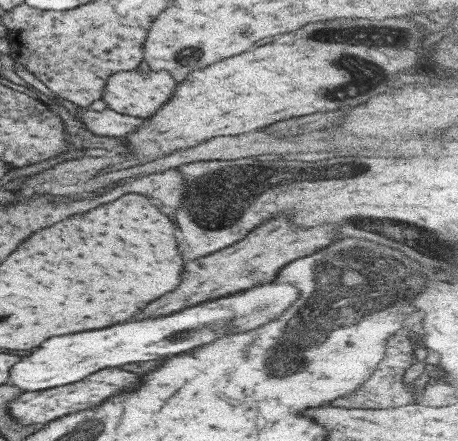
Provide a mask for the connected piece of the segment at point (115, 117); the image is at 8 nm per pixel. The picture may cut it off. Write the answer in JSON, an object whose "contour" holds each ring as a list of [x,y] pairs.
{"contour":[[[55,95],[57,101],[70,114],[74,115],[77,120],[85,124],[85,129],[97,136],[114,136],[121,137],[131,135],[136,132],[142,124],[145,124],[145,119],[137,118],[115,112],[111,109],[103,109],[100,112],[93,111],[89,108],[75,108],[75,104],[65,100],[64,98]]]}

